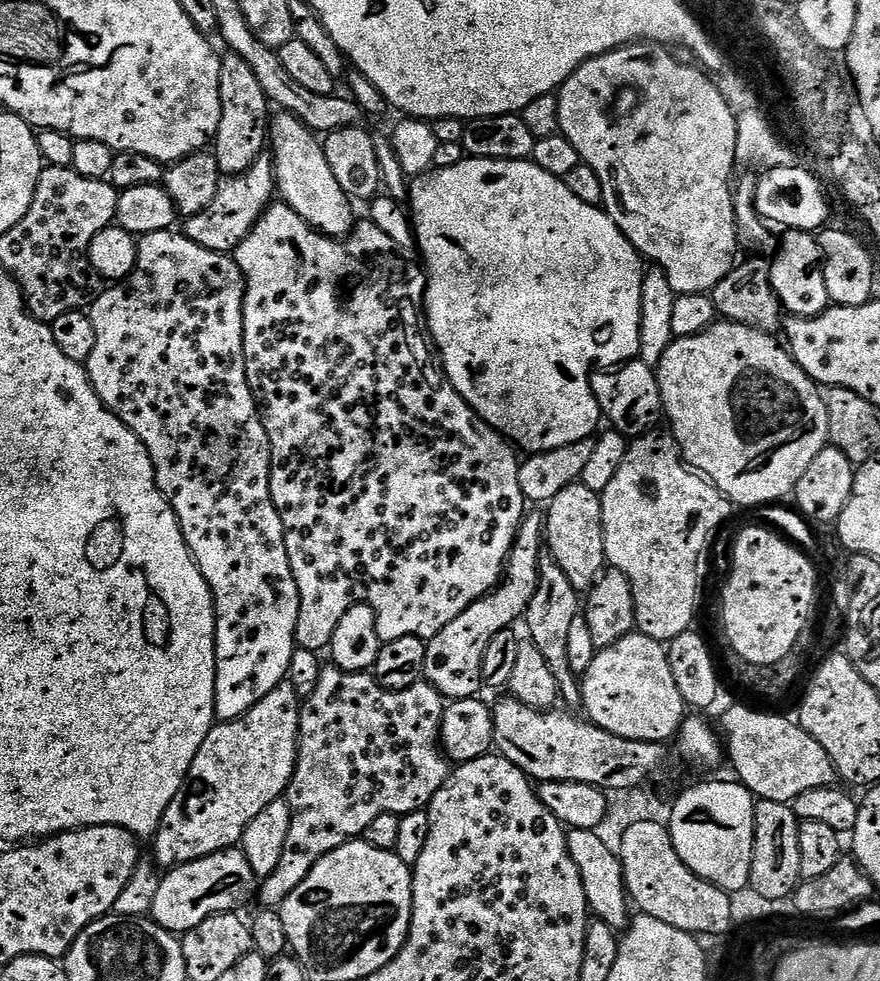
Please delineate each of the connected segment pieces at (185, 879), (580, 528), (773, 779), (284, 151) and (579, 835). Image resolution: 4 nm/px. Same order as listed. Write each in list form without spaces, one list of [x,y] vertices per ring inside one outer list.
[[[243,851],[215,852],[165,871],[160,878],[158,894],[154,894],[150,916],[168,932],[183,934],[214,914],[240,910],[251,896],[253,899],[254,877]]]
[[[579,482],[566,486],[546,505],[546,548],[562,566],[570,586],[584,594],[596,585],[606,568],[604,535],[602,534],[602,506],[594,490],[586,490]]]
[[[734,706],[723,714],[720,730],[727,757],[729,754],[737,774],[735,777],[757,799],[790,804],[806,790],[831,787],[837,781],[835,768],[826,750],[795,719],[758,712],[746,706]]]
[[[280,112],[270,122],[270,148],[273,157],[273,168],[276,174],[276,189],[279,199],[306,221],[313,229],[326,236],[343,238],[347,236],[356,224],[356,217],[352,212],[353,203],[342,190],[341,183],[335,178],[319,137],[315,132],[289,112]]]
[[[568,828],[568,849],[570,858],[578,866],[578,874],[582,878],[582,886],[586,890],[588,907],[595,919],[606,922],[618,934],[623,934],[630,927],[630,901],[628,888],[624,884],[624,871],[617,849],[612,848],[600,837],[599,831],[590,828]]]

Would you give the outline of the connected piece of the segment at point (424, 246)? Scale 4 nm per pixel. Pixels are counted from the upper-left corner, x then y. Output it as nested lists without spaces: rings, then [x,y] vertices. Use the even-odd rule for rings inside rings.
[[[466,158],[462,162],[458,162],[458,166],[450,166],[449,168],[432,168],[423,175],[415,177],[411,181],[408,196],[406,199],[407,207],[410,209],[411,226],[414,229],[415,247],[418,249],[419,255],[422,257],[422,263],[428,273],[428,285],[424,291],[424,315],[426,317],[426,332],[430,337],[431,343],[434,345],[435,351],[438,353],[439,363],[442,365],[444,374],[449,382],[454,386],[454,390],[458,390],[458,394],[462,394],[462,398],[472,409],[480,415],[497,432],[501,432],[517,449],[523,450],[525,453],[533,452],[549,452],[550,450],[558,450],[562,446],[570,446],[574,442],[582,442],[583,440],[593,439],[597,435],[598,429],[602,424],[600,415],[600,407],[592,393],[592,374],[594,370],[611,370],[619,365],[628,363],[629,360],[635,360],[640,355],[640,327],[642,326],[642,282],[646,271],[645,261],[642,259],[636,247],[628,241],[626,234],[622,234],[622,230],[614,222],[614,218],[610,218],[603,207],[587,204],[582,197],[576,192],[571,192],[567,188],[569,185],[563,179],[554,174],[546,174],[546,170],[542,170],[537,164],[532,163],[531,159],[527,160],[477,160],[475,158]]]

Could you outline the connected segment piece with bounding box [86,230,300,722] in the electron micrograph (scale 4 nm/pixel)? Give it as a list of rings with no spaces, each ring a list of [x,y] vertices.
[[[169,230],[166,232],[155,232],[154,234],[146,234],[139,237],[138,247],[138,262],[136,269],[125,280],[113,283],[111,286],[105,287],[93,299],[90,305],[90,315],[94,322],[94,334],[98,334],[98,339],[94,341],[94,354],[90,354],[86,365],[88,377],[94,386],[96,393],[102,398],[102,402],[109,410],[116,413],[116,416],[126,422],[126,426],[130,426],[134,430],[134,434],[138,434],[138,438],[146,446],[146,450],[152,459],[152,465],[156,471],[156,484],[160,488],[160,493],[167,498],[170,506],[174,510],[174,514],[180,523],[180,529],[184,535],[186,546],[190,550],[190,554],[195,558],[197,566],[202,570],[202,578],[206,578],[206,582],[212,591],[212,600],[216,603],[216,689],[214,690],[214,710],[216,711],[217,721],[237,720],[239,716],[246,715],[254,706],[258,706],[258,702],[262,702],[262,698],[266,698],[266,694],[270,694],[270,690],[274,690],[274,686],[278,686],[288,675],[288,667],[290,666],[290,658],[292,653],[296,651],[296,627],[298,626],[298,610],[300,609],[300,595],[298,594],[298,582],[292,573],[292,567],[288,561],[286,554],[286,542],[284,541],[284,527],[282,526],[282,518],[278,514],[278,510],[272,501],[270,494],[270,470],[272,469],[272,444],[268,441],[268,435],[264,429],[264,422],[260,419],[260,409],[256,403],[256,398],[252,394],[252,388],[248,385],[248,375],[246,374],[246,362],[244,361],[244,286],[245,278],[240,273],[240,268],[236,265],[235,259],[231,255],[215,252],[214,250],[206,250],[202,246],[198,246],[198,242],[191,240],[189,236],[184,235],[180,230]]]

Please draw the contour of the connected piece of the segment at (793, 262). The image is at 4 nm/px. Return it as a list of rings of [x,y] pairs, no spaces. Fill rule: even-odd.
[[[788,230],[783,233],[784,237],[779,237],[778,240],[778,247],[775,249],[776,257],[773,258],[773,260],[770,260],[770,263],[768,264],[768,277],[770,278],[770,282],[772,283],[772,289],[774,290],[774,294],[779,298],[780,300],[780,306],[781,309],[785,313],[787,313],[788,316],[817,316],[818,314],[822,314],[825,312],[826,309],[830,307],[830,301],[828,298],[828,295],[826,294],[826,282],[824,281],[824,265],[822,263],[822,257],[820,254],[820,242],[819,239],[813,233],[811,232],[797,232],[795,230]]]

